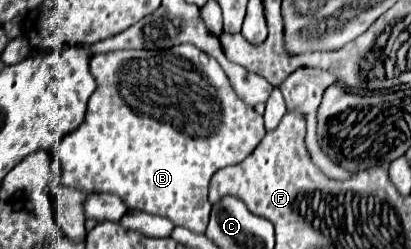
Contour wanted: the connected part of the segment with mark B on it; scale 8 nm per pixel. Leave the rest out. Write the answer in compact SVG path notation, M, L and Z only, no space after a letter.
M178 45L178 47L172 47L170 51L146 51L146 49L142 49L142 51L98 53L90 61L90 73L94 75L98 87L96 87L96 93L88 101L88 111L86 111L86 119L84 119L82 127L68 133L62 139L62 143L58 143L56 147L50 149L52 159L56 159L60 163L60 185L76 187L76 189L82 189L86 193L114 193L114 195L122 197L124 203L128 205L128 209L132 209L132 211L138 209L138 211L146 211L152 215L162 215L162 217L170 219L176 226L183 226L190 231L204 233L206 225L208 225L208 211L210 211L208 183L218 169L244 161L254 151L254 147L262 141L262 137L266 135L262 115L258 115L250 105L246 105L236 95L226 73L218 65L218 61L214 57L206 55L204 51L196 49L194 45Z

